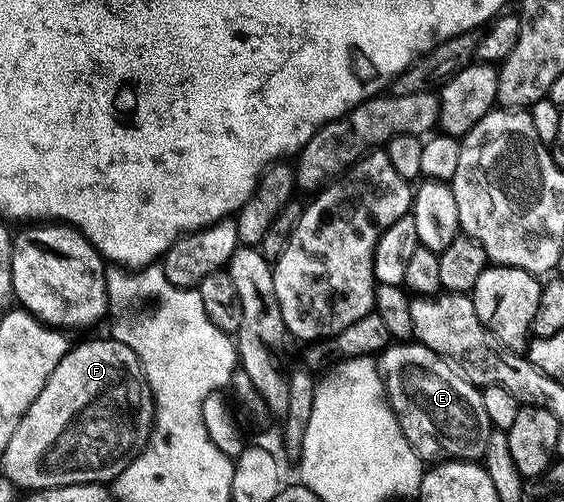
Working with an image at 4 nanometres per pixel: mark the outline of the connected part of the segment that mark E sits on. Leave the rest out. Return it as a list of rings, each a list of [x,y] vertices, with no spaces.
[[[395,341],[388,345],[381,352],[377,359],[380,372],[385,376],[385,386],[387,388],[387,401],[390,403],[393,413],[397,417],[397,421],[401,425],[401,429],[405,433],[405,437],[409,441],[409,445],[413,445],[413,449],[418,451],[420,456],[427,461],[479,461],[487,454],[487,446],[490,443],[490,437],[493,434],[493,428],[489,421],[489,413],[485,413],[485,401],[483,400],[483,392],[480,388],[474,387],[469,381],[465,381],[465,377],[458,375],[450,365],[441,357],[437,357],[437,353],[433,353],[433,349],[429,349],[425,345],[421,345],[418,341]]]

